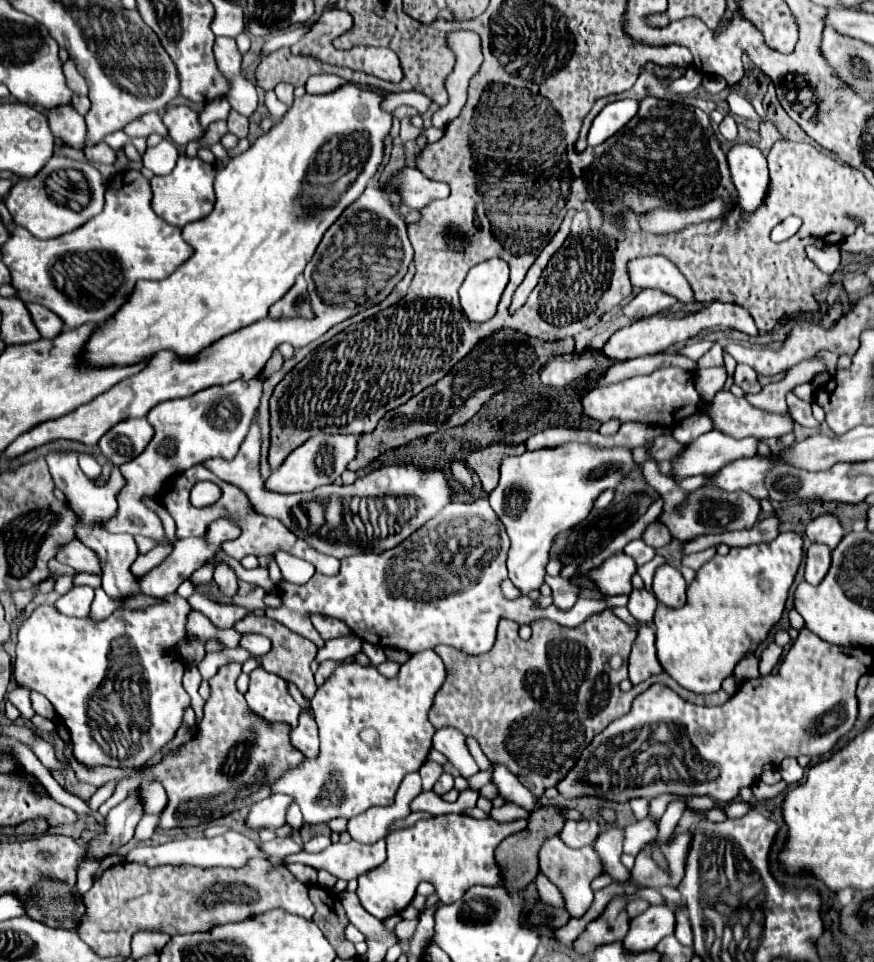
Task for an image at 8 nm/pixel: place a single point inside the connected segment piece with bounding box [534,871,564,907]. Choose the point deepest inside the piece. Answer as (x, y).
(549, 893)

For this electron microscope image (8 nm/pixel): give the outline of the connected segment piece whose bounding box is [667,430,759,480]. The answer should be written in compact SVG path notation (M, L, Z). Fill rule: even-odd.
M711 430L689 442L677 456L671 458L671 472L667 476L671 480L683 480L697 474L715 474L739 458L753 458L757 444L757 438L735 440Z

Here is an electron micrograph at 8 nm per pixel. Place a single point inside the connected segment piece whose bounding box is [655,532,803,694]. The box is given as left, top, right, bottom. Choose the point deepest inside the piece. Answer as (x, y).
(734, 601)

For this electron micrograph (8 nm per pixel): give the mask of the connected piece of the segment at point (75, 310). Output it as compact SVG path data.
M137 170L117 172L109 180L105 192L105 210L83 224L71 234L63 234L51 240L37 240L27 230L15 226L9 232L9 240L3 244L3 262L11 270L11 284L17 288L23 302L37 302L61 316L67 328L87 324L101 324L113 316L115 310L127 300L137 280L163 280L181 262L191 256L191 248L181 238L181 230L157 218L151 210L151 186L149 180Z

